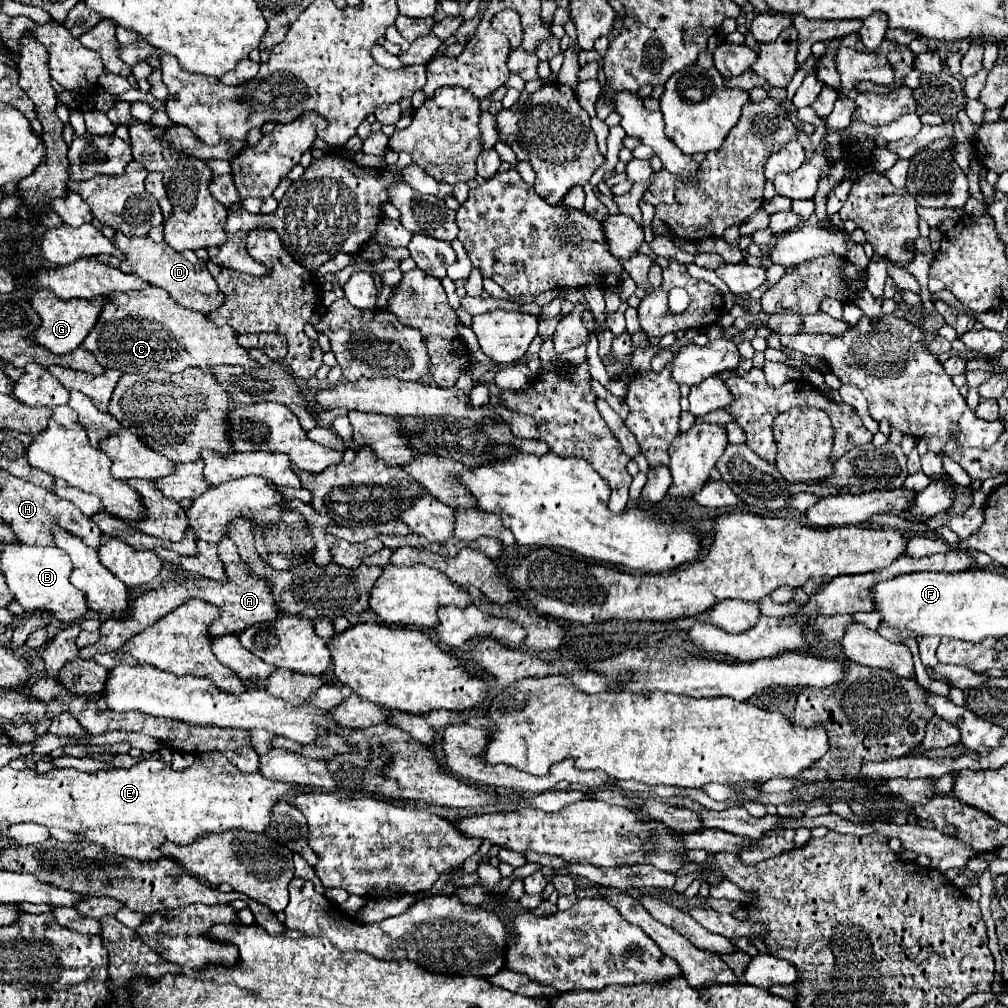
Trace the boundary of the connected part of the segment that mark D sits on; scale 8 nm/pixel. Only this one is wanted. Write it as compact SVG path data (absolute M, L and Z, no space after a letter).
M115 232L113 244L125 254L125 260L121 260L117 264L117 268L129 268L125 272L139 276L141 280L147 280L147 284L151 284L151 286L159 286L159 288L167 290L171 294L171 298L175 302L179 302L183 308L209 314L211 310L215 310L223 304L223 296L221 296L211 272L207 270L205 260L197 258L193 250L175 252L165 242L155 244L151 238L145 238L145 236L127 238L127 236L123 236L123 232Z

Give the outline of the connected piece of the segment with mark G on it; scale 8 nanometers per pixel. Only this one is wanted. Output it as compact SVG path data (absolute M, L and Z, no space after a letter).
M43 290L37 292L31 298L31 306L35 308L35 312L41 318L39 328L35 328L35 332L31 334L31 340L39 346L45 346L47 350L51 350L53 354L69 354L71 350L79 348L81 342L85 340L85 336L89 334L89 330L93 328L101 306L103 306L103 298L91 298L91 300L83 300L83 298L71 298L71 300L59 300L55 298L51 292Z

